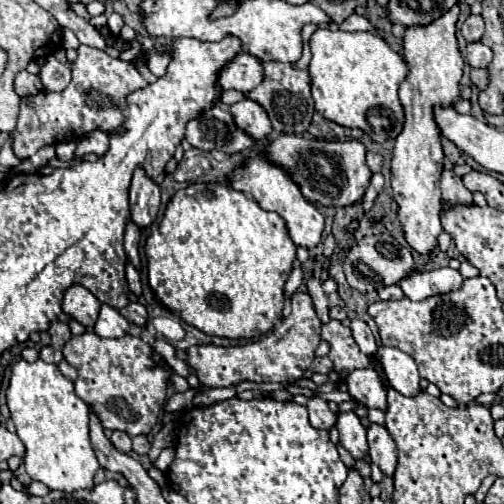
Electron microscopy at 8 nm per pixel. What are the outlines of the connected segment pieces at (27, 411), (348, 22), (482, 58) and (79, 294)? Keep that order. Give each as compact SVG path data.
M37 359L29 363L17 361L11 369L11 383L7 389L7 407L17 427L19 439L25 443L25 469L35 481L45 483L49 489L79 491L93 487L93 475L99 461L89 443L89 413L87 403L75 395L75 385L69 381L55 363Z
M351 15L347 17L341 25L339 25L341 31L371 31L373 25L369 23L367 17L359 17L359 15Z
M469 43L467 45L467 61L471 67L485 69L493 61L493 51L483 43Z
M71 285L63 297L63 311L85 327L93 327L99 317L101 301L83 285Z

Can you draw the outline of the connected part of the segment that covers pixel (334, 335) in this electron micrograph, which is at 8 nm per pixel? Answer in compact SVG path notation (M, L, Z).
M329 321L327 325L323 325L323 333L321 337L325 341L329 341L331 349L329 349L329 359L335 365L335 371L341 373L349 373L355 369L367 369L369 367L369 357L363 355L357 347L357 343L351 337L349 327L341 325L341 321Z

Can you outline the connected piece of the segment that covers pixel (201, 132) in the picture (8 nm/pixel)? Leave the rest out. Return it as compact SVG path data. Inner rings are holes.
M219 103L205 109L199 117L187 123L185 139L197 149L219 149L229 155L245 151L255 143L249 135L237 129L229 109L221 107Z

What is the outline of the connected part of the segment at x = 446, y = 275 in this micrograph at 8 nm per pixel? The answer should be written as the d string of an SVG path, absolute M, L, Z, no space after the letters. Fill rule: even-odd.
M443 267L437 271L407 275L399 281L399 287L411 301L423 301L431 295L453 291L461 283L463 283L463 277L459 271L455 271L451 267Z

